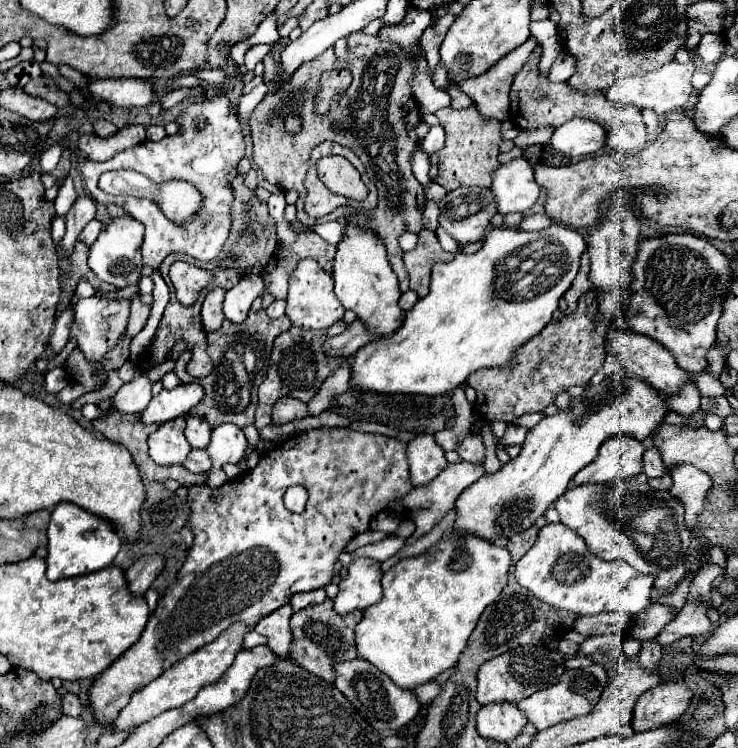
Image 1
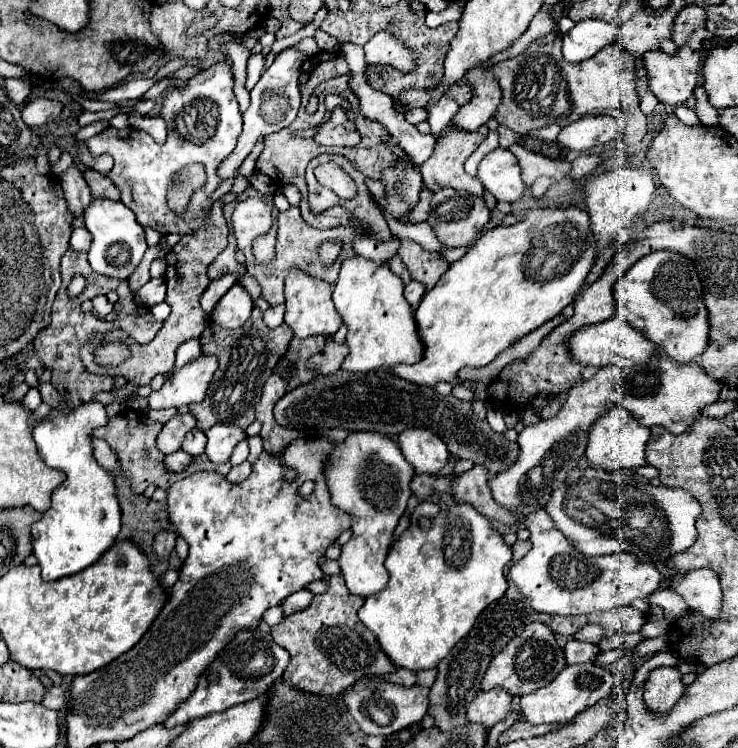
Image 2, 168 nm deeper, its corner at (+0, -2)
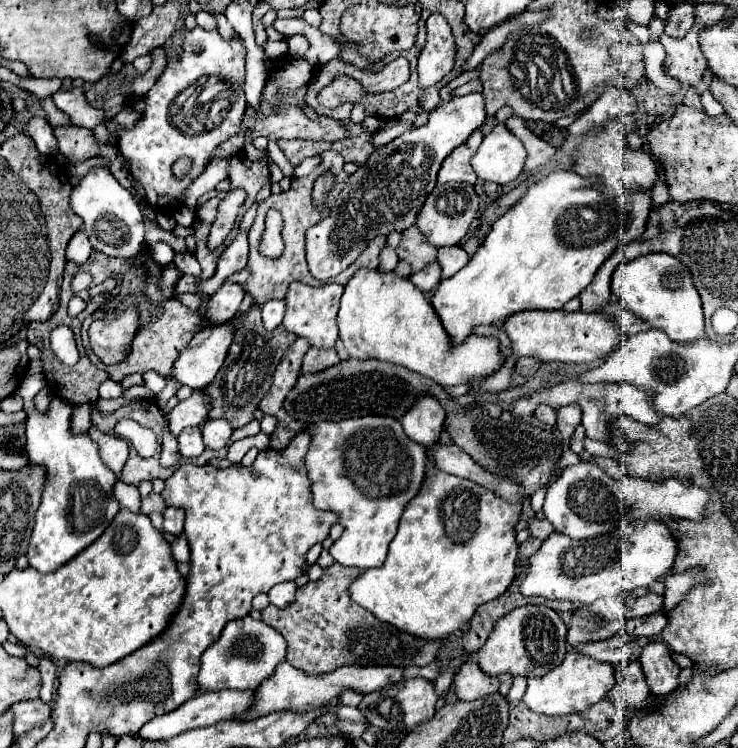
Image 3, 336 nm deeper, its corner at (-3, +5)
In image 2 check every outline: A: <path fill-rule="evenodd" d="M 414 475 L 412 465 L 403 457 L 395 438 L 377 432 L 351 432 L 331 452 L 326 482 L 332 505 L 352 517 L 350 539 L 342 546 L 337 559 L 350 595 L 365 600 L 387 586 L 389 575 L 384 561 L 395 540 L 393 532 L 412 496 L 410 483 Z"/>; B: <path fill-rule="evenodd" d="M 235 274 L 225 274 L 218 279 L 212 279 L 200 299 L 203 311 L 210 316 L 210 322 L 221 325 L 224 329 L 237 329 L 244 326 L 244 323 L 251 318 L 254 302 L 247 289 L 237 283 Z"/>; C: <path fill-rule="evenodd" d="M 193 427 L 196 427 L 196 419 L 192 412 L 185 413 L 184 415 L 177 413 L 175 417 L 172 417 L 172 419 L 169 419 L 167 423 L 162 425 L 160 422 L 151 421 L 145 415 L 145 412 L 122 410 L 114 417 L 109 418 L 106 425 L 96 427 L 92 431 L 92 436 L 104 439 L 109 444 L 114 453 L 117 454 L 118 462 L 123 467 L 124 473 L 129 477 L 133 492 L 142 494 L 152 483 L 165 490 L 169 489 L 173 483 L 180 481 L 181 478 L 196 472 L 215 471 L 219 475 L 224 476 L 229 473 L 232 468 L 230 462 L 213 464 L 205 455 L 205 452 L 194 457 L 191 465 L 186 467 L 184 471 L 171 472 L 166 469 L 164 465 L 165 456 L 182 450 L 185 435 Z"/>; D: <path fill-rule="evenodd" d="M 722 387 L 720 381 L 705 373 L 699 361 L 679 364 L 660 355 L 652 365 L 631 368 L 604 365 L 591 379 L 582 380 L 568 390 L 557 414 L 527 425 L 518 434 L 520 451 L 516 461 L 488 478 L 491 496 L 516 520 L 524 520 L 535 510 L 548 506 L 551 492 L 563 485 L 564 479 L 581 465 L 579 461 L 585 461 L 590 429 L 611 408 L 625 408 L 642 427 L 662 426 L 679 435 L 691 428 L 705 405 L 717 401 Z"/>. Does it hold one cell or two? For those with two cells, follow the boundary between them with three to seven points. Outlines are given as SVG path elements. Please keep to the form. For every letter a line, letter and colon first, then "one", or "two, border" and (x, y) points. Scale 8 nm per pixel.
A: one
B: two, border (236, 281), (222, 295), (210, 312), (210, 315)
C: two, border (163, 425), (155, 438), (155, 445), (164, 456)
D: one

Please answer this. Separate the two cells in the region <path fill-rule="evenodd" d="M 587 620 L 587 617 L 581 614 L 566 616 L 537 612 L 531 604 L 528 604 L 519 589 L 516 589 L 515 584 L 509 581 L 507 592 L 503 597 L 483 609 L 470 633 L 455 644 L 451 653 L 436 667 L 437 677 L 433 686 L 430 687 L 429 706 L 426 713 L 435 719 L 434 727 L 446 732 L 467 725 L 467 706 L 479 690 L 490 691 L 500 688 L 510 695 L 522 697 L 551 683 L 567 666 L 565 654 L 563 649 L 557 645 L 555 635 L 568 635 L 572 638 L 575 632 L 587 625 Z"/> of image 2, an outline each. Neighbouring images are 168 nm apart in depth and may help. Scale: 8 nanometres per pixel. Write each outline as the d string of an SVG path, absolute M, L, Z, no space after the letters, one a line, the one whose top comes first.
M509 581L507 592L503 597L483 609L470 633L455 644L451 653L436 667L437 677L433 686L430 687L429 706L426 713L435 719L434 727L446 732L467 725L467 706L481 690L481 680L491 660L503 650L504 645L524 631L525 625L535 622L545 623L554 635L568 635L572 638L575 632L587 625L587 620L587 617L581 614L566 616L537 612L531 604L528 604L519 589L516 589L515 584Z
M528 623L524 631L517 635L507 645L503 646L498 655L493 657L489 668L481 680L481 690L504 689L510 695L527 695L547 685L557 677L567 666L563 649L557 645L557 640L550 627L545 623Z

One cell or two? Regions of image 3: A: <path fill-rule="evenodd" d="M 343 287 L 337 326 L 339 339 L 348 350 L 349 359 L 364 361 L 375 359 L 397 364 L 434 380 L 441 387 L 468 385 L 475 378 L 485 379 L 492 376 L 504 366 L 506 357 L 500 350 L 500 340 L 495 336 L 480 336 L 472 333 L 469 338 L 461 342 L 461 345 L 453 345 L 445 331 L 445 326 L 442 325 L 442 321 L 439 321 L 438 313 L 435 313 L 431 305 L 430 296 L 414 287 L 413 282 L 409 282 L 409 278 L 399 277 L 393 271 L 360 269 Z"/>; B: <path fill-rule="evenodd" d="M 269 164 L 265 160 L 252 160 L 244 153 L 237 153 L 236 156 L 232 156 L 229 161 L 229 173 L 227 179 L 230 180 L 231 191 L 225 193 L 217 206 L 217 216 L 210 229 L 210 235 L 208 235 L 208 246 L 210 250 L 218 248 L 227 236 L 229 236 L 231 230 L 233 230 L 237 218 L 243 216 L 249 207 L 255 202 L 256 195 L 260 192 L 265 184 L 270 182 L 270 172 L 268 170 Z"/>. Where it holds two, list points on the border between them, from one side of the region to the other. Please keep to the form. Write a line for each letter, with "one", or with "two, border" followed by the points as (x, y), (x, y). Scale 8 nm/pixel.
A: one
B: two, border (231, 189), (239, 187), (245, 193), (244, 200), (238, 211), (240, 215)

